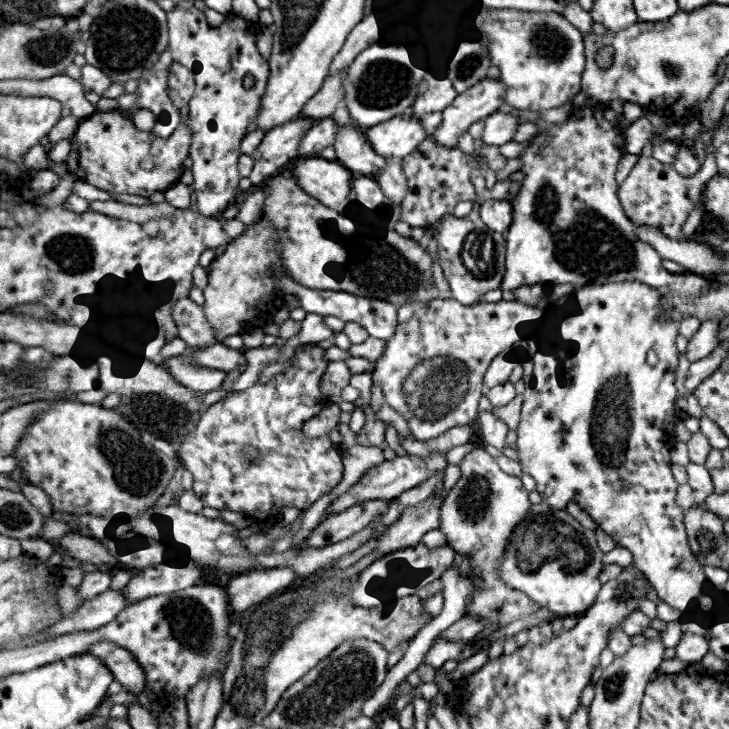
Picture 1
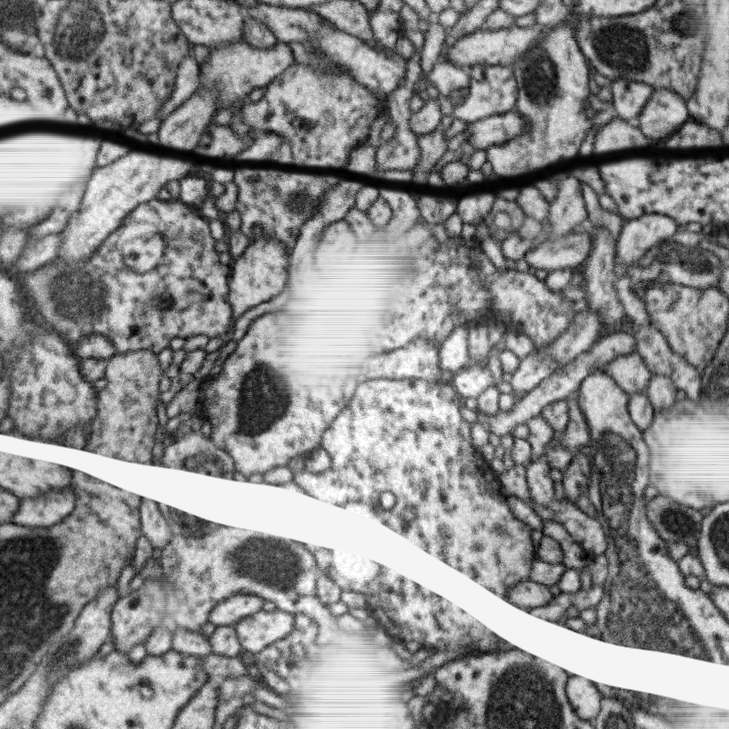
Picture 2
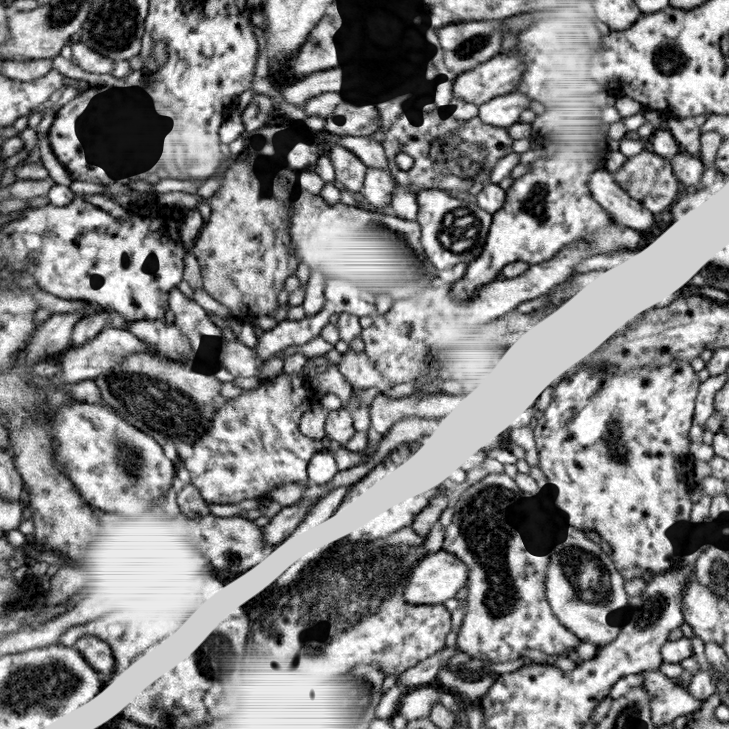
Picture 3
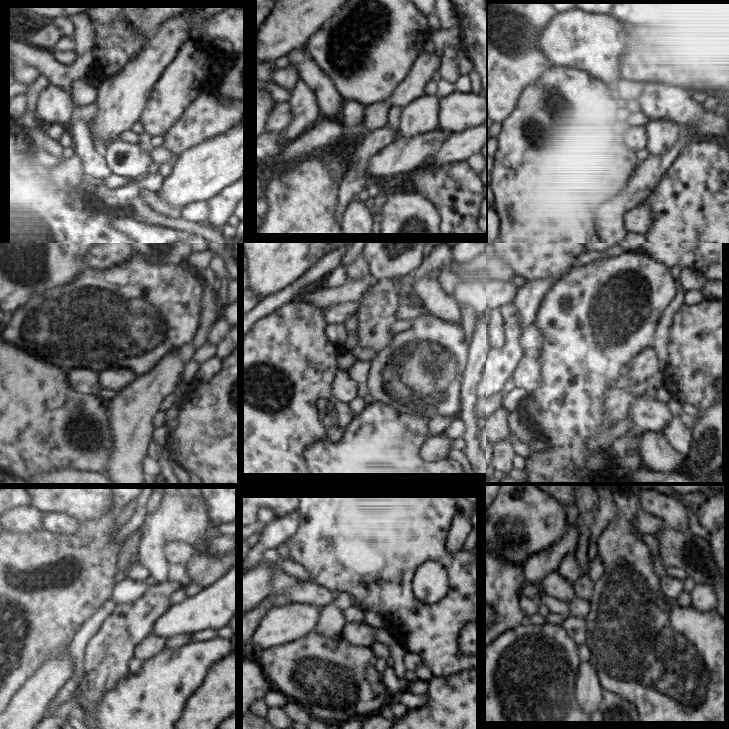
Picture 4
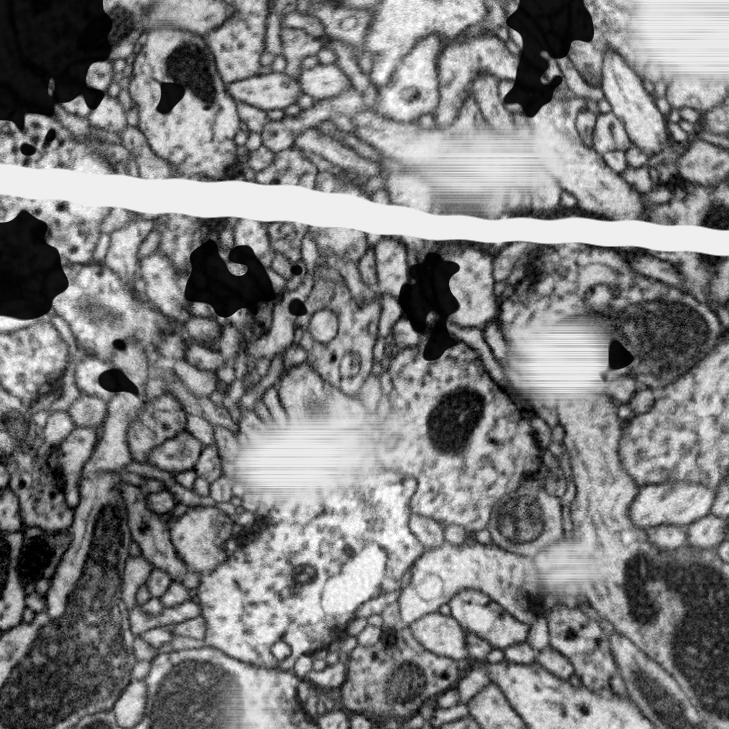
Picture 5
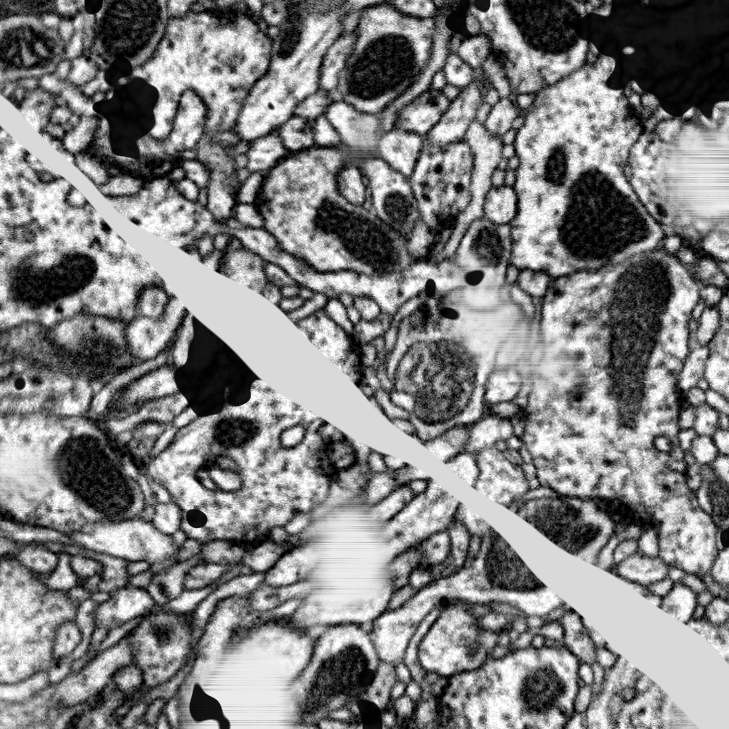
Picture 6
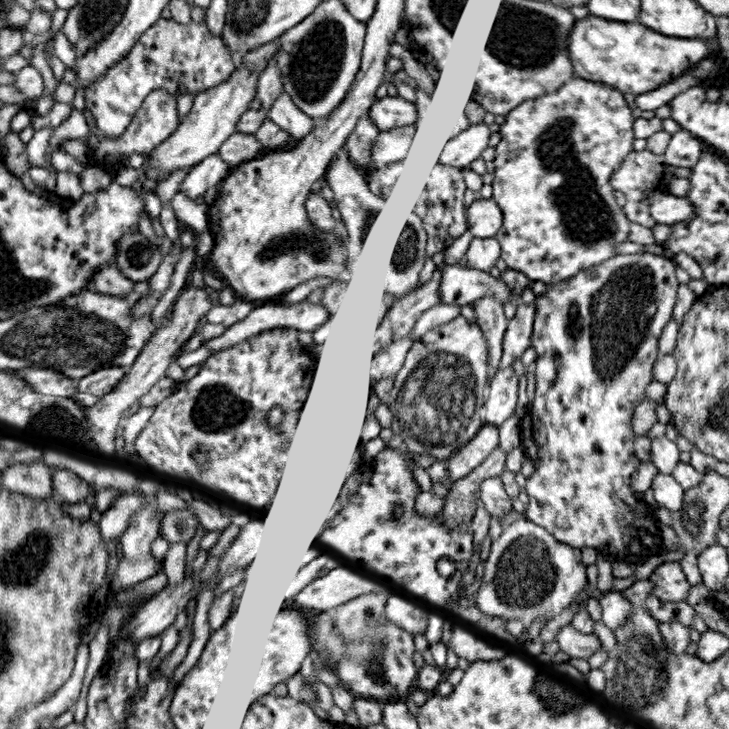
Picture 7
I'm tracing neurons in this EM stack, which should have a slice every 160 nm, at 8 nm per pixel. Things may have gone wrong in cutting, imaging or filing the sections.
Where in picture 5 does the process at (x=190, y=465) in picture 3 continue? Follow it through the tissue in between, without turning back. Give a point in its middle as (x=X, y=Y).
(x=466, y=444)

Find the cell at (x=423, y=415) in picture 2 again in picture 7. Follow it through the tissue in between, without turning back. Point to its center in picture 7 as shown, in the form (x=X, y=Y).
(x=372, y=541)

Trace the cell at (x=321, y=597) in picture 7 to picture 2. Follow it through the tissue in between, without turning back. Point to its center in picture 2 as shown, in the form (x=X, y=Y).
(x=258, y=633)

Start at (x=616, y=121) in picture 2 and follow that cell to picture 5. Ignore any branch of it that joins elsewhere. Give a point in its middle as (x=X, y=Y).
(x=107, y=114)

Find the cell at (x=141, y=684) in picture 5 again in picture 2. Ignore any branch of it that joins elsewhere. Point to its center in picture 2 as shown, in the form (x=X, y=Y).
(x=583, y=695)

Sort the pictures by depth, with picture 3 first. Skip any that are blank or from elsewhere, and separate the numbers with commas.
3, 1, 6, 7, 4, 5, 2

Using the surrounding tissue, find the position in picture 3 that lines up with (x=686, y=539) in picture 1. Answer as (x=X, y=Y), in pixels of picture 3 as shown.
(x=700, y=556)

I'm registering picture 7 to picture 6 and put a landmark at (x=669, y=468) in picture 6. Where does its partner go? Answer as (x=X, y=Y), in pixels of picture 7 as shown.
(x=644, y=519)

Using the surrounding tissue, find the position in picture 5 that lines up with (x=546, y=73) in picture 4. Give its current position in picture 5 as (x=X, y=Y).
(x=186, y=46)

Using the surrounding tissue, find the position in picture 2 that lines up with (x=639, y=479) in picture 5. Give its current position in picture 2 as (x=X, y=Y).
(x=88, y=443)

